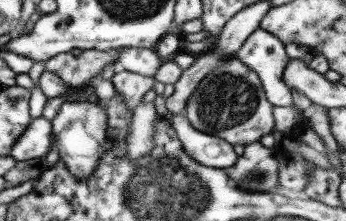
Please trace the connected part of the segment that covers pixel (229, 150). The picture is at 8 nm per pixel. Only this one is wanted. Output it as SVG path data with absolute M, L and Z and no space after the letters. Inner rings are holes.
M186 115L174 116L173 126L179 132L188 154L200 164L210 168L230 168L241 156L238 156L235 144L229 140L198 130Z

